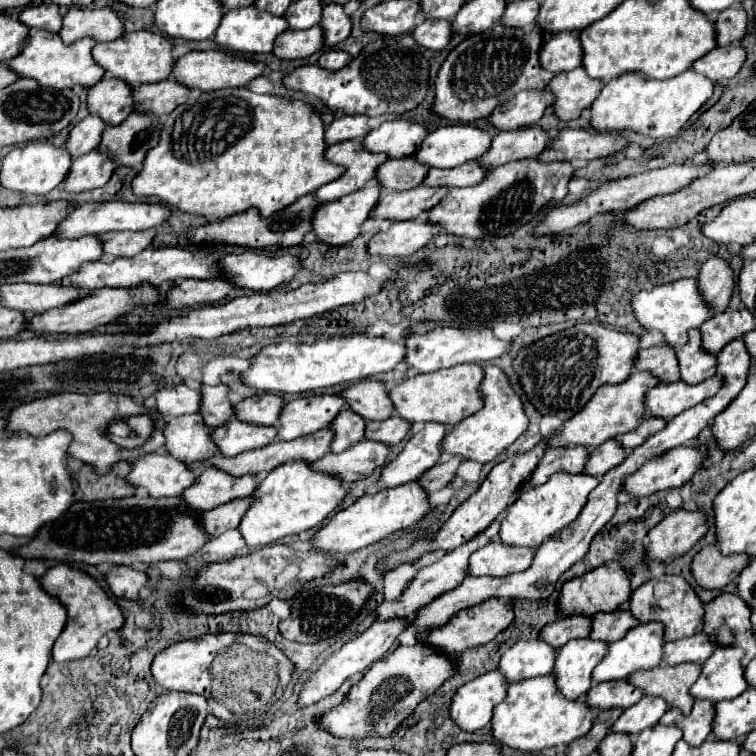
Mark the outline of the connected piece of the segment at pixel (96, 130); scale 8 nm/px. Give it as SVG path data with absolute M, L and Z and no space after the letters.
M87 116L85 120L81 120L79 124L73 126L63 148L67 150L67 154L71 158L79 158L99 146L103 130L105 130L103 120L99 120L97 116Z

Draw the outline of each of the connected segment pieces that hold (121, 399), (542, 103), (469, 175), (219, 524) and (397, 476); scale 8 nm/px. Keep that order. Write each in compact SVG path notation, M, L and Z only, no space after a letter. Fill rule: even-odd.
M67 392L67 394L53 394L41 400L33 400L27 402L23 406L17 406L11 414L9 414L9 428L13 432L25 432L31 434L35 438L43 438L49 432L55 432L59 428L65 428L73 434L73 442L71 442L71 458L77 458L85 464L95 466L97 474L107 474L113 464L121 462L121 460L137 460L139 456L157 452L163 444L165 444L165 436L163 436L163 428L165 428L167 420L163 414L149 410L147 406L135 402L131 396L125 394L113 394L113 392L95 392L95 394L77 394L77 392ZM135 414L151 414L153 422L155 422L155 432L151 436L151 440L147 440L147 444L143 448L135 448L135 450L125 450L119 448L117 444L113 444L109 440L109 424L111 422L119 422L121 418L129 418Z
M525 90L497 106L487 120L497 130L505 132L519 130L535 124L543 116L543 112L551 106L551 102L553 98L545 90Z
M465 162L463 166L455 166L449 170L429 168L427 176L423 178L423 186L471 186L475 182L483 180L483 168L477 166L477 162Z
M241 498L241 500L235 500L235 502L227 502L223 506L217 506L215 510L203 512L201 514L201 524L211 538L217 538L225 530L237 528L241 518L249 510L249 506L251 506L251 498Z
M427 422L417 434L409 438L401 454L385 464L381 470L379 484L385 488L393 488L411 480L417 480L429 468L439 462L441 456L441 442L451 432L453 426L445 426L439 422Z

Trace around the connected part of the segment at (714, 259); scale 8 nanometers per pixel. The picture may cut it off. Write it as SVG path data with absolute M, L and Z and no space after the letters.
M711 256L703 266L697 276L699 288L703 290L703 298L711 302L715 312L723 312L731 300L735 280L733 280L733 270L727 260L721 256Z

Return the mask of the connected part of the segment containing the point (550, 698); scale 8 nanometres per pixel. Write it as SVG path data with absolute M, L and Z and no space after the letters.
M547 674L509 684L505 700L493 708L491 728L497 744L509 746L511 750L517 752L533 754L533 752L543 752L547 748L565 746L581 738L591 728L591 722L593 722L593 710L585 704L585 700L579 698L571 702L563 698L559 690L555 690L553 674Z

